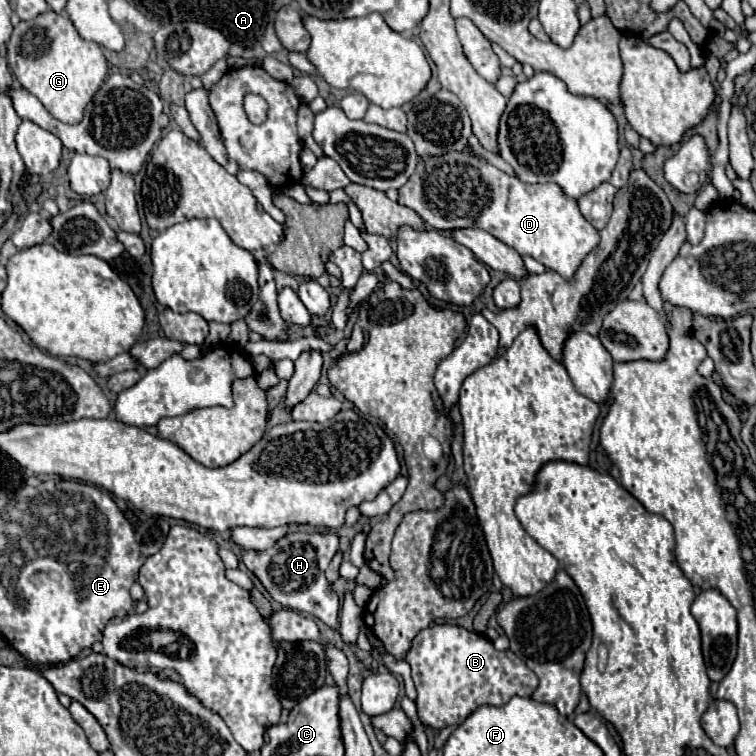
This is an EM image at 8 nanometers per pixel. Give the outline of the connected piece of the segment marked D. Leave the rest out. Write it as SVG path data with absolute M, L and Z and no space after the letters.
M464 149L462 153L446 153L446 157L426 157L420 159L418 169L410 177L410 181L400 189L400 205L406 205L414 209L432 229L450 231L458 227L474 227L484 229L508 247L516 249L520 255L530 255L538 263L542 263L546 269L558 271L564 279L570 279L582 259L598 245L600 235L598 229L594 229L584 215L578 209L578 203L568 197L560 185L556 183L544 183L544 185L530 185L516 177L506 175L504 171L496 169L494 165L484 163L482 159L476 159Z

